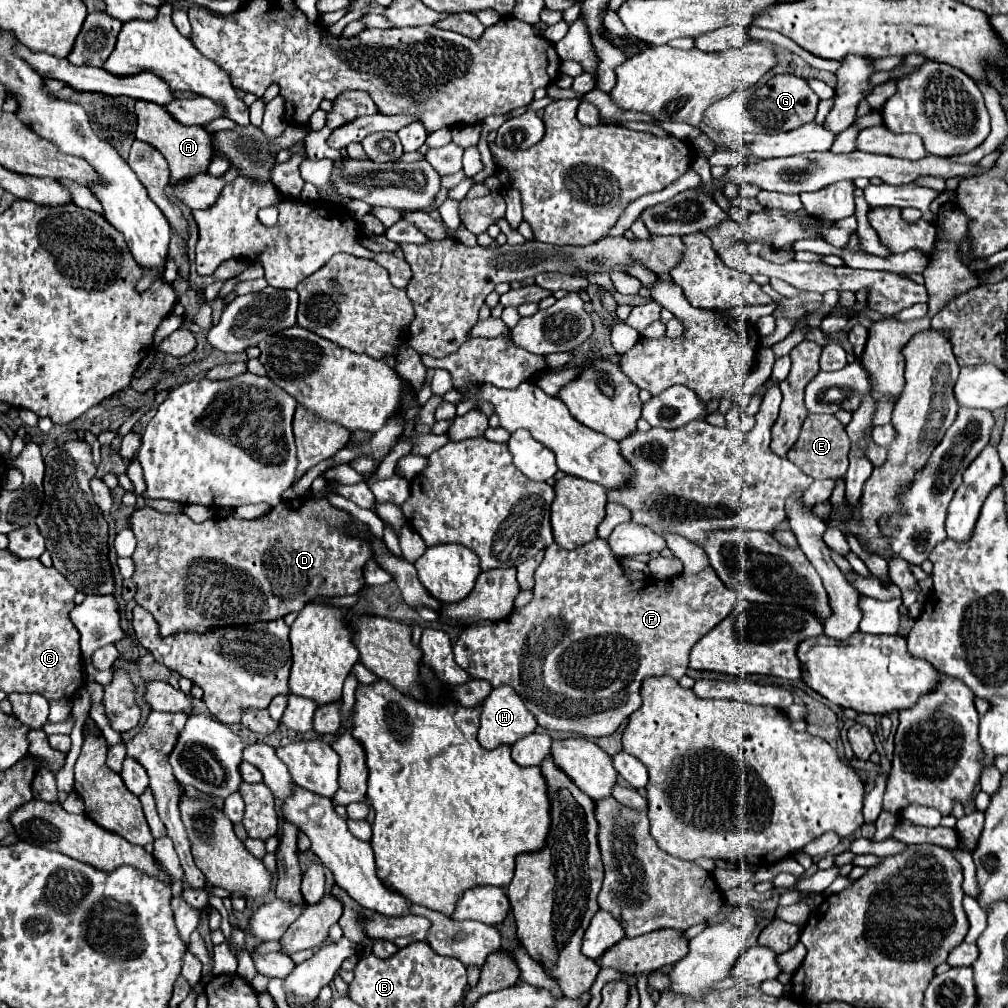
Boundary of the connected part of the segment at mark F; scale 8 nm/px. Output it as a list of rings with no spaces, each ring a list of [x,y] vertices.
[[[594,539],[592,543],[586,543],[582,547],[576,547],[572,551],[564,551],[556,543],[550,545],[544,551],[542,563],[534,571],[534,581],[536,581],[536,585],[534,585],[534,599],[526,607],[516,609],[512,615],[508,615],[506,619],[500,619],[500,621],[496,621],[492,625],[470,625],[458,637],[458,641],[454,643],[454,659],[474,679],[486,679],[486,681],[492,683],[492,687],[498,687],[502,683],[512,685],[516,689],[516,693],[522,697],[522,701],[526,703],[526,707],[536,715],[538,725],[542,725],[544,729],[550,729],[550,731],[578,731],[578,733],[588,735],[588,737],[606,737],[606,735],[612,735],[620,727],[620,723],[624,719],[628,719],[640,707],[640,683],[646,677],[670,675],[674,679],[680,679],[688,671],[692,647],[706,633],[710,633],[730,613],[730,609],[738,601],[738,595],[720,581],[720,577],[714,573],[712,567],[706,567],[698,575],[676,579],[672,591],[666,591],[666,585],[668,585],[666,581],[656,581],[656,579],[630,581],[626,575],[622,575],[620,563],[618,563],[618,559],[614,559],[614,555],[610,553],[610,547],[606,545],[604,539]]]

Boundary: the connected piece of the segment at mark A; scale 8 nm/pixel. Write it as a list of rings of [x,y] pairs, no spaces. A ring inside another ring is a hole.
[[[140,99],[136,101],[136,117],[138,117],[136,139],[150,143],[152,147],[160,149],[160,153],[166,157],[170,165],[170,175],[172,175],[170,185],[206,171],[210,153],[212,153],[212,141],[210,141],[210,133],[204,127],[180,125],[164,107],[154,105],[150,101],[140,101]]]

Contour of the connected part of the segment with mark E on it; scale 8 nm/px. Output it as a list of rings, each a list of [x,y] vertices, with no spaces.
[[[808,415],[800,437],[786,453],[786,459],[798,465],[806,475],[814,479],[828,479],[828,477],[840,477],[846,473],[848,451],[850,451],[850,439],[846,437],[844,425],[834,415]]]

